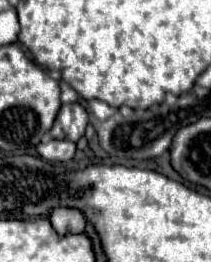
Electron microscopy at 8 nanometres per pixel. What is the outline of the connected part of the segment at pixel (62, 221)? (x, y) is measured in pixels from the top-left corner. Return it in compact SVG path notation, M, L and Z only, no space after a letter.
M55 209L49 217L57 235L77 235L85 229L85 217L77 209Z

